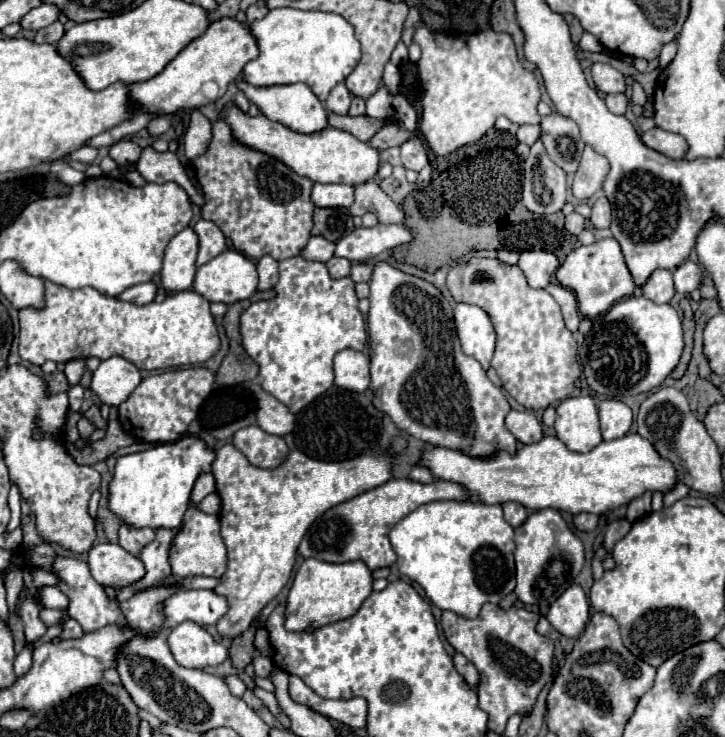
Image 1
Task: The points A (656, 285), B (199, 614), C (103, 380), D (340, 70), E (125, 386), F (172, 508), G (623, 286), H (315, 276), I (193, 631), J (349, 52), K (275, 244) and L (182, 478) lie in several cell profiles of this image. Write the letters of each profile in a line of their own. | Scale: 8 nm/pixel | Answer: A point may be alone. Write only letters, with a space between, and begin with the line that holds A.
A
B
C E
D J
F L
G
H
I
K

